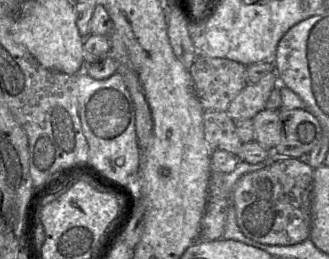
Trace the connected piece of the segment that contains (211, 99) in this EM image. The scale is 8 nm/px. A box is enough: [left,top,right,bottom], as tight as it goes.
[190,56,246,111]

